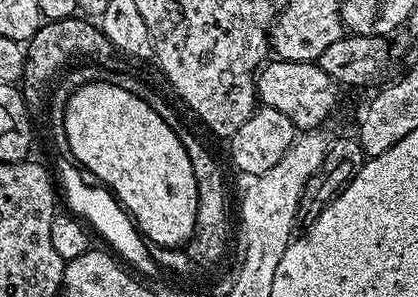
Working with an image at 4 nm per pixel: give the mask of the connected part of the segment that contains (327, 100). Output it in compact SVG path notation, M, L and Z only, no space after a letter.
M271 59L262 65L256 76L259 101L272 110L280 110L298 130L318 130L322 123L344 123L345 116L354 112L352 94L355 87L335 72L320 70L316 62L308 60Z

